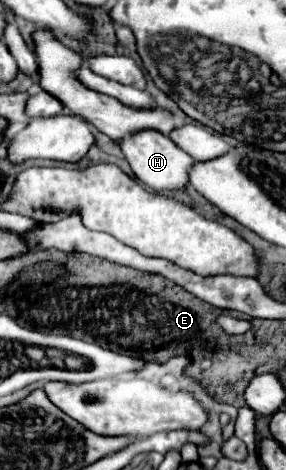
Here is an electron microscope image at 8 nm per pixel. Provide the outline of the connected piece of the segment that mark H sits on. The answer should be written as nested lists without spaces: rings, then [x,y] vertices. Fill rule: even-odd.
[[[144,128],[144,130],[138,130],[136,134],[130,134],[122,140],[118,140],[118,144],[120,144],[128,164],[132,166],[134,174],[150,188],[154,188],[154,190],[178,190],[178,188],[184,188],[188,184],[188,170],[194,162],[182,148],[178,148],[162,132]]]

